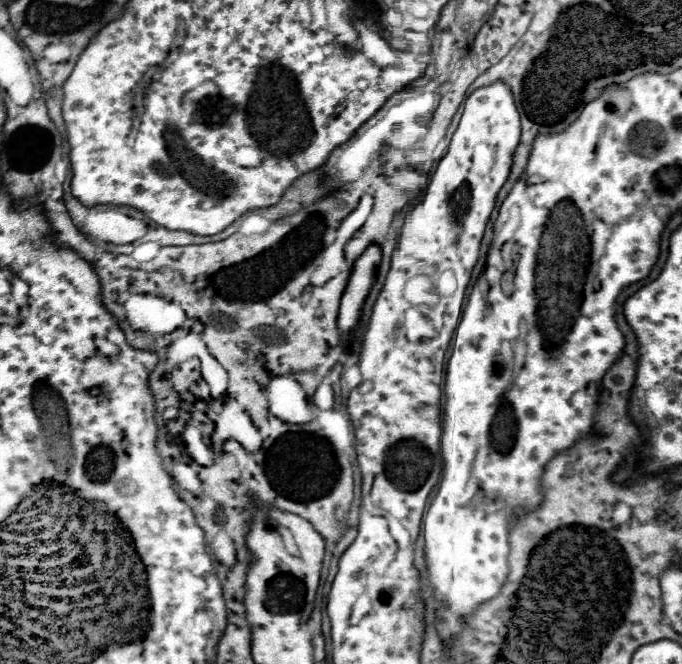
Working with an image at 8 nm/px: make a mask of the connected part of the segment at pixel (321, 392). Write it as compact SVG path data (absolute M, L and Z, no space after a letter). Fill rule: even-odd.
M319 386L311 397L312 402L321 410L335 408L334 395L326 393L326 386Z

